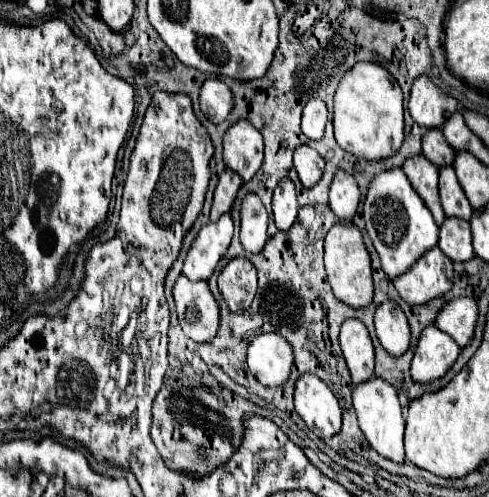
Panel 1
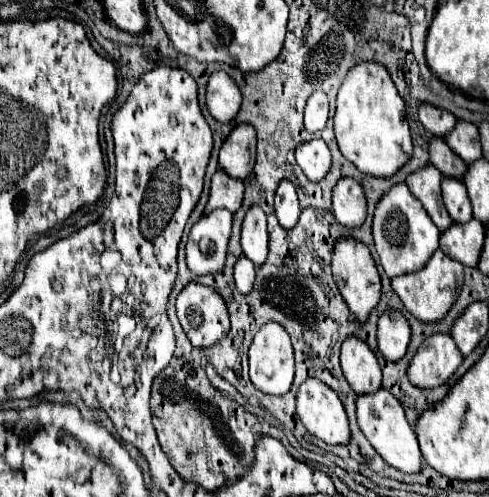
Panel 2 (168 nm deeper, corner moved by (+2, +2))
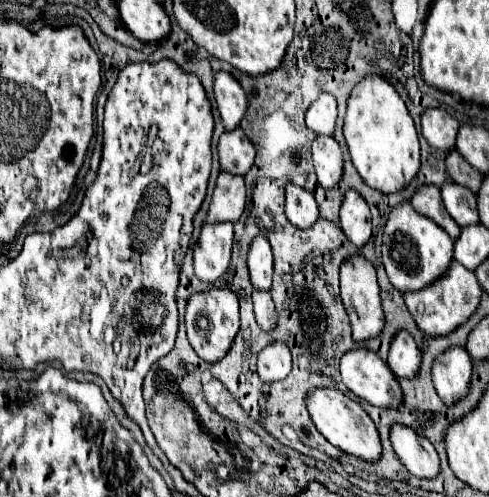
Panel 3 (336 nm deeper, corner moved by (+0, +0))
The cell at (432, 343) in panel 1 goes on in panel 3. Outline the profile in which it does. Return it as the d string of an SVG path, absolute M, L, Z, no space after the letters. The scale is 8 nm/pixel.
M455 347L441 353L433 363L433 385L441 401L451 407L463 399L471 383L471 357L465 349Z

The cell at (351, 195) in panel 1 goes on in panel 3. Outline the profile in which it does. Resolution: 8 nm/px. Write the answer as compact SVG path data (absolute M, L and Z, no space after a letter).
M347 191L343 205L341 205L341 219L339 225L343 229L343 233L349 237L349 241L353 241L355 247L363 247L373 233L373 225L371 225L371 211L367 207L367 203L363 201L363 197L357 191Z

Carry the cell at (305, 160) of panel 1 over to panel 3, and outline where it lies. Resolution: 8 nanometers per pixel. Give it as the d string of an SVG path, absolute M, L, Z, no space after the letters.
M317 135L313 141L313 165L321 187L331 189L343 175L343 151L333 137Z

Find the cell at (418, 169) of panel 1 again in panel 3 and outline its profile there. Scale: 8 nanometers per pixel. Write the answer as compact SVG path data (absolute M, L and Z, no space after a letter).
M437 185L419 187L411 199L411 205L419 215L429 217L433 223L437 223L441 229L445 229L451 235L451 239L459 237L461 227L453 221L453 217L449 217L447 209L443 207L441 189Z

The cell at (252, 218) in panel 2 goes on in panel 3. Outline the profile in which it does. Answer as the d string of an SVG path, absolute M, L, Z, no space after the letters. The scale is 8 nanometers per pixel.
M259 235L253 239L249 247L249 257L247 257L249 273L251 273L251 283L255 289L269 291L271 287L271 277L273 277L273 253L269 241Z

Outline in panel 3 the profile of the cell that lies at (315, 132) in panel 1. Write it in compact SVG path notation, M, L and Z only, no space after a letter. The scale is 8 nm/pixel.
M323 93L307 111L307 127L317 135L333 135L337 121L337 101L333 95Z

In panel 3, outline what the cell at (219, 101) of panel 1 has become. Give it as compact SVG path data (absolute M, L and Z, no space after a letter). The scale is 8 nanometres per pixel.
M219 71L215 75L215 101L225 129L235 129L247 111L247 97L243 87L231 73Z

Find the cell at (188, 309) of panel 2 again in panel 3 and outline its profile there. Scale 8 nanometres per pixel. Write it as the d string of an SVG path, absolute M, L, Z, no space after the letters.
M215 287L203 293L197 293L189 299L187 313L185 313L185 325L187 325L187 337L193 345L195 353L207 361L215 363L227 355L231 349L235 335L239 331L239 299L237 295L227 287Z

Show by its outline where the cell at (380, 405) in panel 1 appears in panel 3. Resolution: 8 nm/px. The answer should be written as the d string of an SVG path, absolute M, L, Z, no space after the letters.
M393 425L391 441L397 457L409 473L421 479L433 479L439 475L439 455L427 437L421 437L411 427Z

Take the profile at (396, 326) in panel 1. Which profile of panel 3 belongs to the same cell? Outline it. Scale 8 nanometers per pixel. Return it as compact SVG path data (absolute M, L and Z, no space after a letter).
M409 333L395 335L389 349L387 365L397 377L403 377L403 379L417 377L421 369L421 351Z

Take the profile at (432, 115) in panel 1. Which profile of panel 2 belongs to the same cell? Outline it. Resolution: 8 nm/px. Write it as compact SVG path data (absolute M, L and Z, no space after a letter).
M419 103L417 111L419 111L421 125L427 129L427 133L435 137L445 137L447 131L451 131L457 123L457 117L451 111L429 105L429 103Z

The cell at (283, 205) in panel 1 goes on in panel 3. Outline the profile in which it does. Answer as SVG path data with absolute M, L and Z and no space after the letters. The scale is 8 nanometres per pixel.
M289 183L285 211L289 221L299 229L309 229L319 219L319 207L313 193Z

